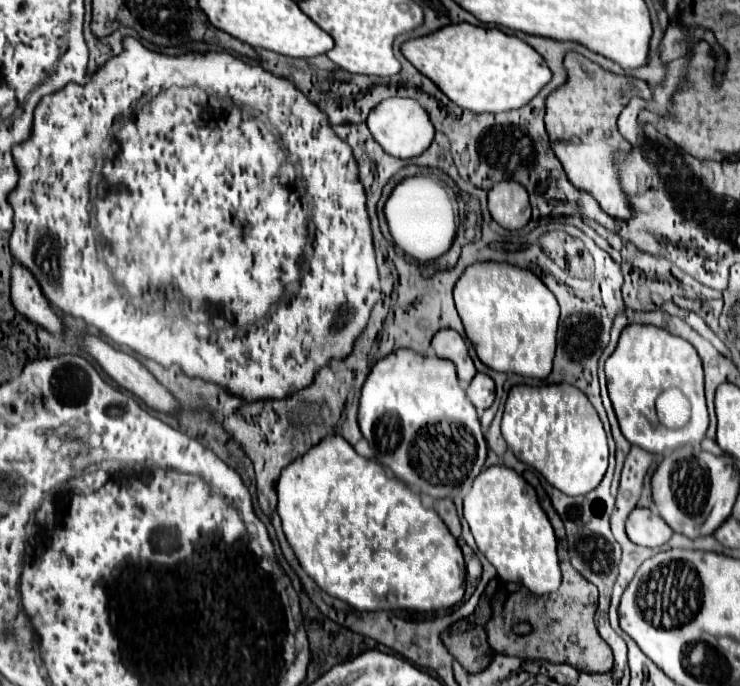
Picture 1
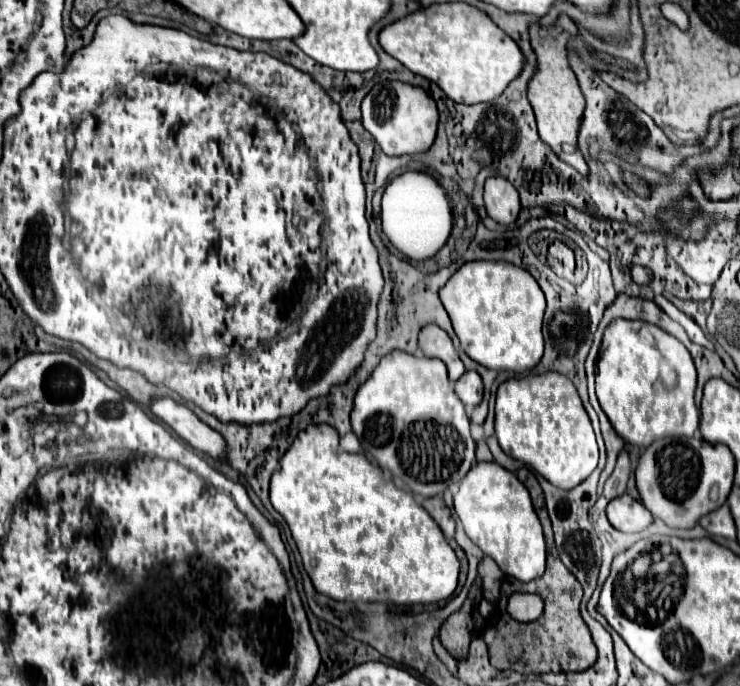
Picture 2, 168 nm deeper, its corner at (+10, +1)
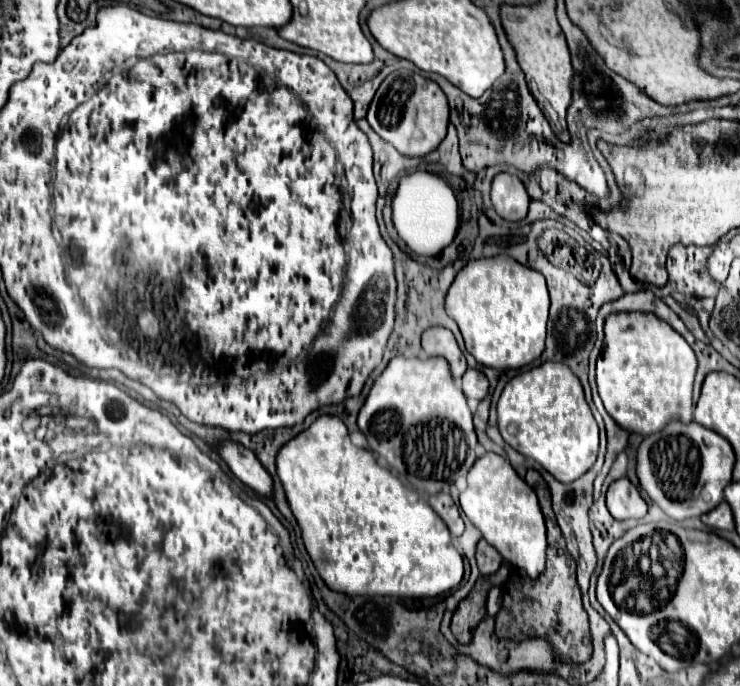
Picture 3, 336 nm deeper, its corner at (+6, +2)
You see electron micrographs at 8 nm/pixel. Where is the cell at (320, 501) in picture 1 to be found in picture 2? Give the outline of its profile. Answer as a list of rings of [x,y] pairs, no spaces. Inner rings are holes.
[[[313,423],[307,425],[293,441],[293,445],[287,449],[287,453],[279,459],[279,469],[271,475],[271,503],[273,507],[285,517],[291,535],[299,547],[299,553],[303,557],[303,567],[309,573],[315,589],[331,599],[337,601],[383,601],[383,603],[395,603],[395,605],[411,605],[411,603],[435,603],[449,599],[457,587],[459,577],[459,559],[447,539],[443,537],[441,529],[437,529],[437,523],[425,513],[421,505],[417,505],[413,493],[407,493],[399,487],[395,487],[393,481],[385,481],[383,471],[375,467],[363,453],[347,453],[339,447],[339,433],[327,423]]]

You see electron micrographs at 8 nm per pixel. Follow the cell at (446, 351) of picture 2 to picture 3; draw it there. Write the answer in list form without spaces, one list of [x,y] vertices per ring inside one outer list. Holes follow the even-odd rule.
[[[437,326],[425,330],[421,336],[421,346],[427,356],[443,356],[451,366],[451,374],[453,374],[455,382],[461,380],[461,376],[467,370],[467,362],[465,362],[463,352],[459,350],[451,330],[437,328]]]

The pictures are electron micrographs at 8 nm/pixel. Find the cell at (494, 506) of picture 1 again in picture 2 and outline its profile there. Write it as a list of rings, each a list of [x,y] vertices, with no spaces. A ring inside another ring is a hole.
[[[495,461],[475,463],[463,477],[455,499],[455,511],[467,537],[507,575],[531,581],[545,573],[545,539],[539,517],[525,485]]]

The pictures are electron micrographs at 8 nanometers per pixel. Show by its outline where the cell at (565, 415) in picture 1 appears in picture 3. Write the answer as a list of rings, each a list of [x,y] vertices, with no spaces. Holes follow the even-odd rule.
[[[545,362],[525,374],[517,374],[497,402],[503,440],[519,454],[539,462],[559,482],[573,482],[597,460],[599,428],[585,402],[581,382],[561,362]]]

